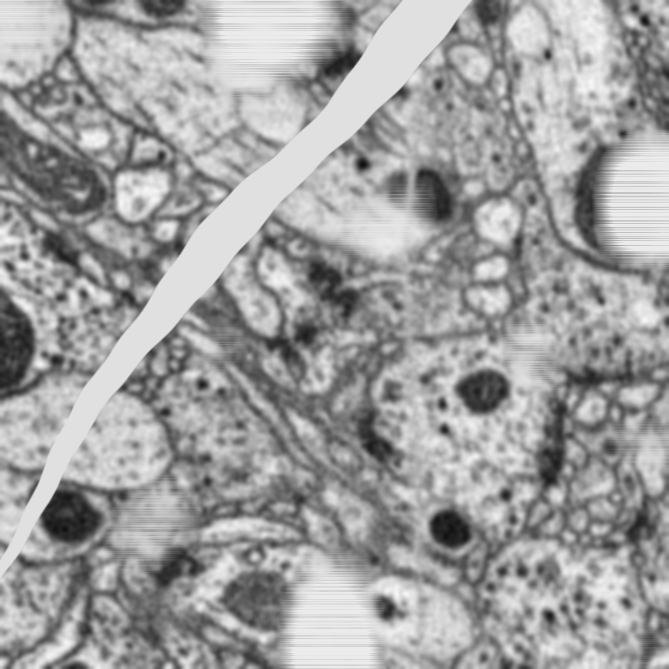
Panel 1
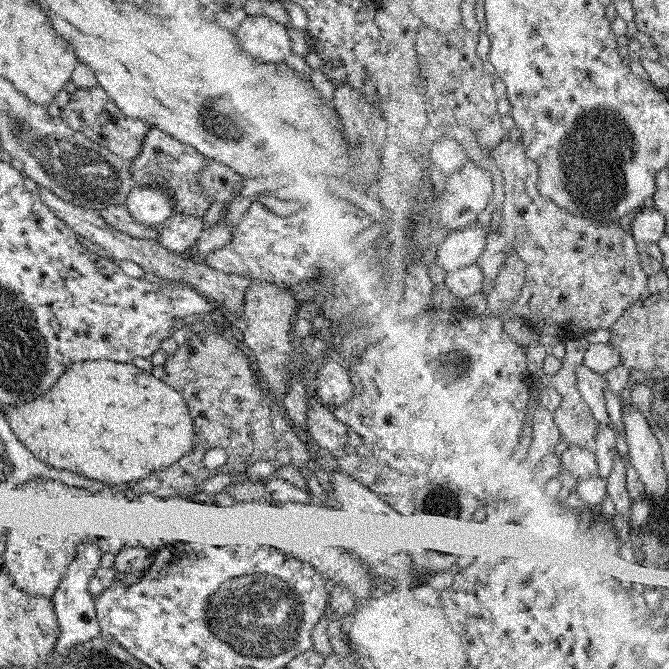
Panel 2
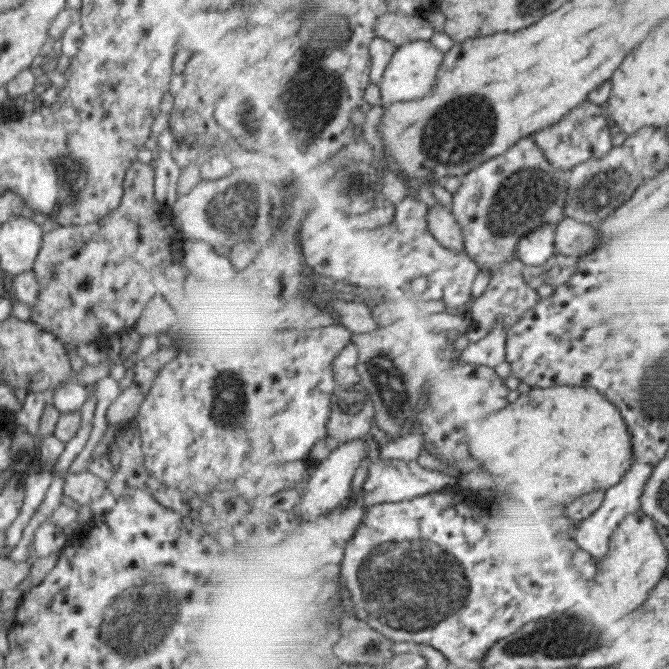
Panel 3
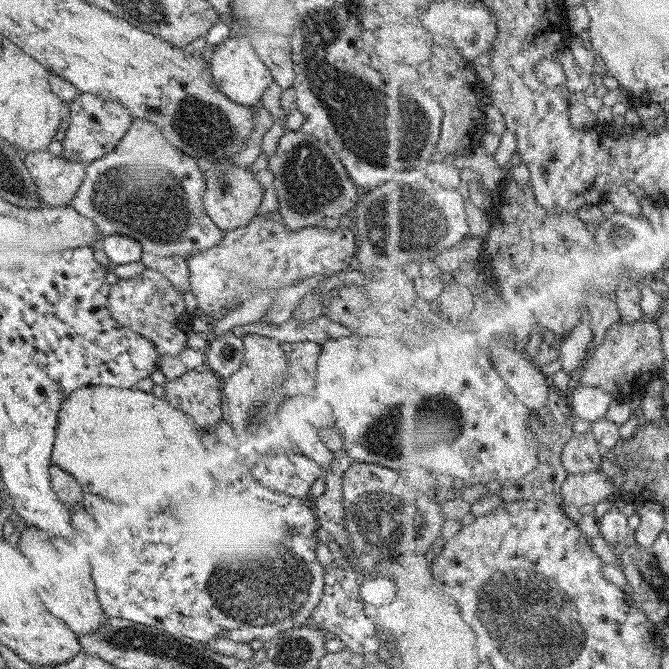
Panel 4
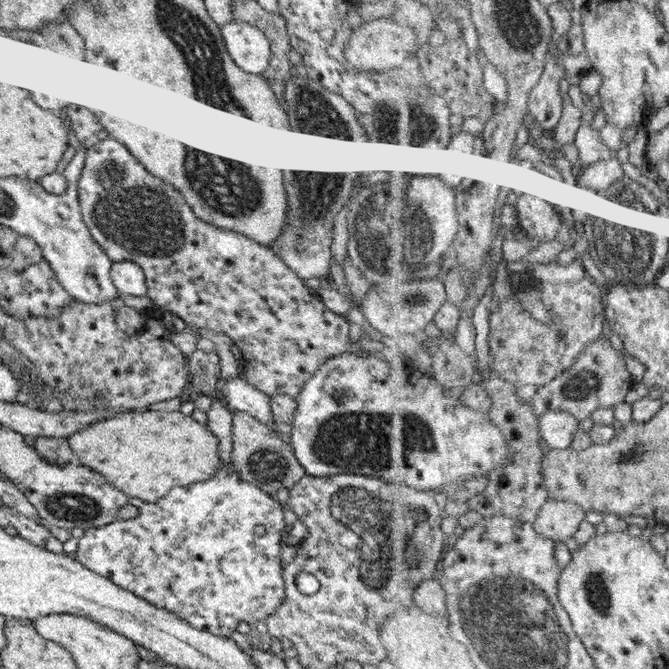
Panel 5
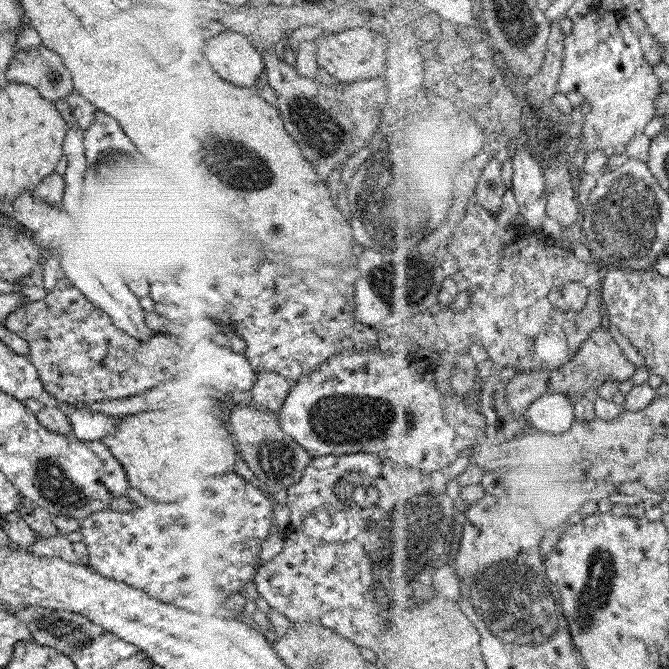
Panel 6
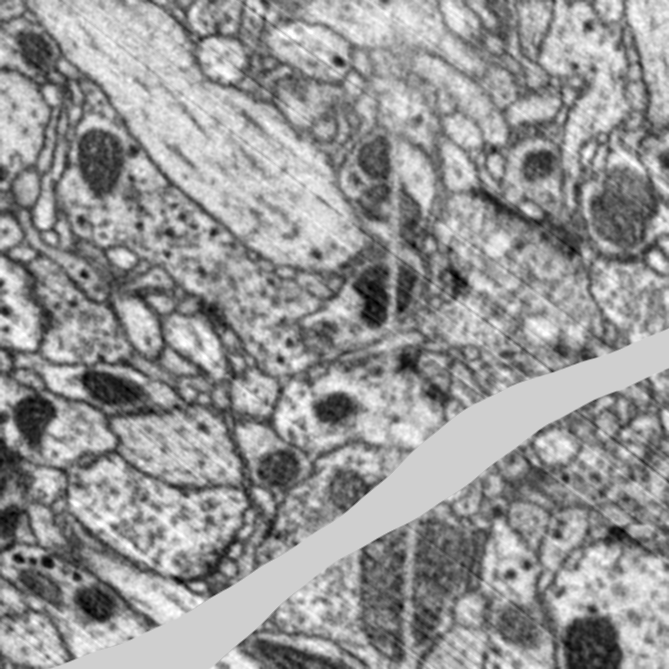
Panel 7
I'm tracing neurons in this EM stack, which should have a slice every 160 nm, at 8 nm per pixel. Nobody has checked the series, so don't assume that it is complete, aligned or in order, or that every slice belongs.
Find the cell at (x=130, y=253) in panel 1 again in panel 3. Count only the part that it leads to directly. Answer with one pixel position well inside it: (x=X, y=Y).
(x=574, y=239)

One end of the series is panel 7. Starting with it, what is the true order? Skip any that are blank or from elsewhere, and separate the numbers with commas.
7, 6, 5, 4, 3, 2, 1

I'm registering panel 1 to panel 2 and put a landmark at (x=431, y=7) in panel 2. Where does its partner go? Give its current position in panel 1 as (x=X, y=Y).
(x=453, y=56)

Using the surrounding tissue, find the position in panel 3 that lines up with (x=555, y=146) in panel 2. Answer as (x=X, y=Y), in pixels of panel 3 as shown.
(x=107, y=167)

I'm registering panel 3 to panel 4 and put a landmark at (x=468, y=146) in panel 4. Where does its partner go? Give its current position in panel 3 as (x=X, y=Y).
(x=189, y=136)

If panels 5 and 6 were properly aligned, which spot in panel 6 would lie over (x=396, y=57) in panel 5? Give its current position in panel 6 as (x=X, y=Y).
(x=393, y=57)

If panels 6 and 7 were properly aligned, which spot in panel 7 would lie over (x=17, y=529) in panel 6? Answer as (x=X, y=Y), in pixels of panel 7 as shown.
(x=0, y=489)

